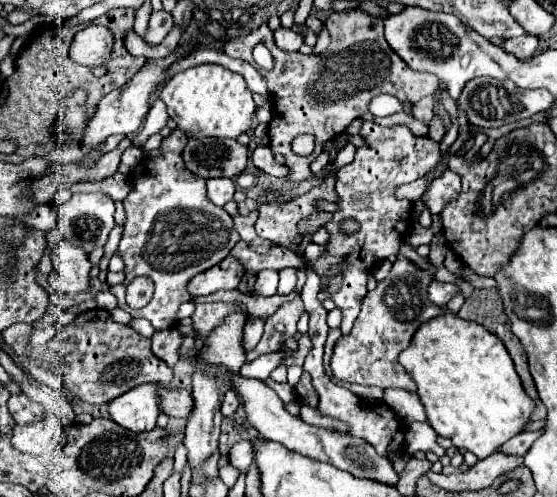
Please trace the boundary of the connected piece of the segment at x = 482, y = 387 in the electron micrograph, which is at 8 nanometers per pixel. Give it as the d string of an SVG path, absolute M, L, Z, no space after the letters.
M446 310L444 316L430 320L416 330L410 348L406 348L398 360L416 380L420 402L426 410L430 426L438 432L438 436L450 438L456 448L472 452L479 460L498 452L506 440L520 434L530 422L534 400L524 392L522 382L514 370L514 362L502 340L492 336L486 328L480 328L480 324L460 320Z

